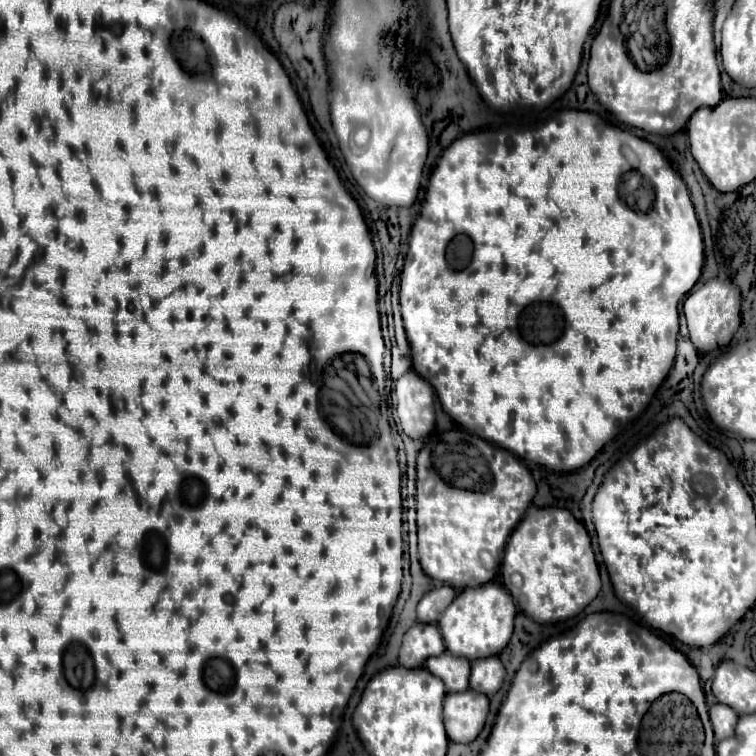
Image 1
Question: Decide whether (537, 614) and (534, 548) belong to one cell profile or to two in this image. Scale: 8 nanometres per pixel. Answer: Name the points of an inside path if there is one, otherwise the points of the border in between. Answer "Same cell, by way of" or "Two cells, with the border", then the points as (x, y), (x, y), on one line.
Same cell, by way of (535, 609)

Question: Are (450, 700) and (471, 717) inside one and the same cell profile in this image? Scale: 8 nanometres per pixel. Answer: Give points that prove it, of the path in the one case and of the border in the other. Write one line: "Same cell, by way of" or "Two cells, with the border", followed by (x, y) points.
Same cell, by way of (461, 716)

